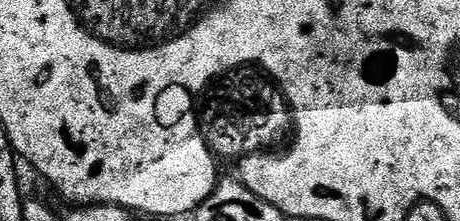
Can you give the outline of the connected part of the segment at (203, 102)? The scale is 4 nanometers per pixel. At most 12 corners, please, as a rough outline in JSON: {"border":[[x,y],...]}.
{"border":[[240,60],[188,96],[212,173],[284,160],[296,104],[270,62]]}

